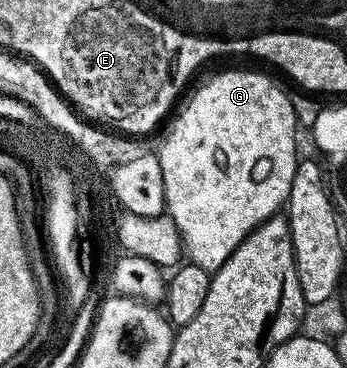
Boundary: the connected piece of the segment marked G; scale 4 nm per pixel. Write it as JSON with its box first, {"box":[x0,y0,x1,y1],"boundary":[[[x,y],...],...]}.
{"box":[156,72,300,274],"boundary":[[[222,72],[212,77],[195,90],[194,97],[176,116],[162,149],[156,152],[163,171],[165,211],[176,222],[189,263],[213,274],[252,229],[259,228],[285,205],[300,159],[298,116],[285,90],[262,72]]]}

